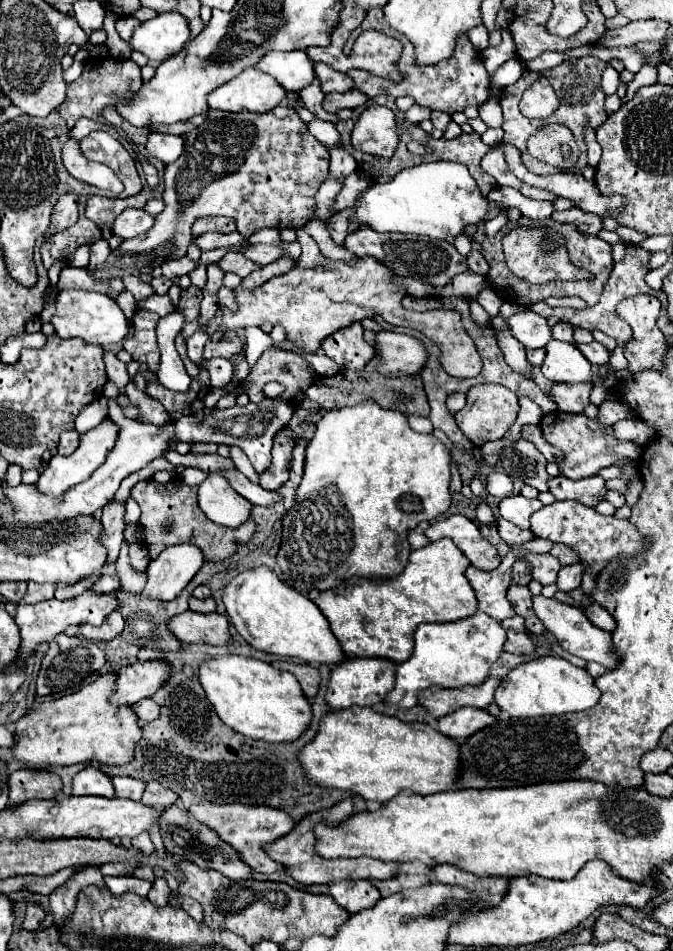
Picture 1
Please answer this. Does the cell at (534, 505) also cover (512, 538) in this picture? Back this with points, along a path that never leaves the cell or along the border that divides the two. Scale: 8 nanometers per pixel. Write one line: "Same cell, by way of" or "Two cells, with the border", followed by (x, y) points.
Two cells, with the border (500, 517), (503, 518), (503, 520), (508, 520), (509, 522), (512, 522), (513, 524), (515, 524), (515, 526), (518, 526), (519, 528), (530, 529)

